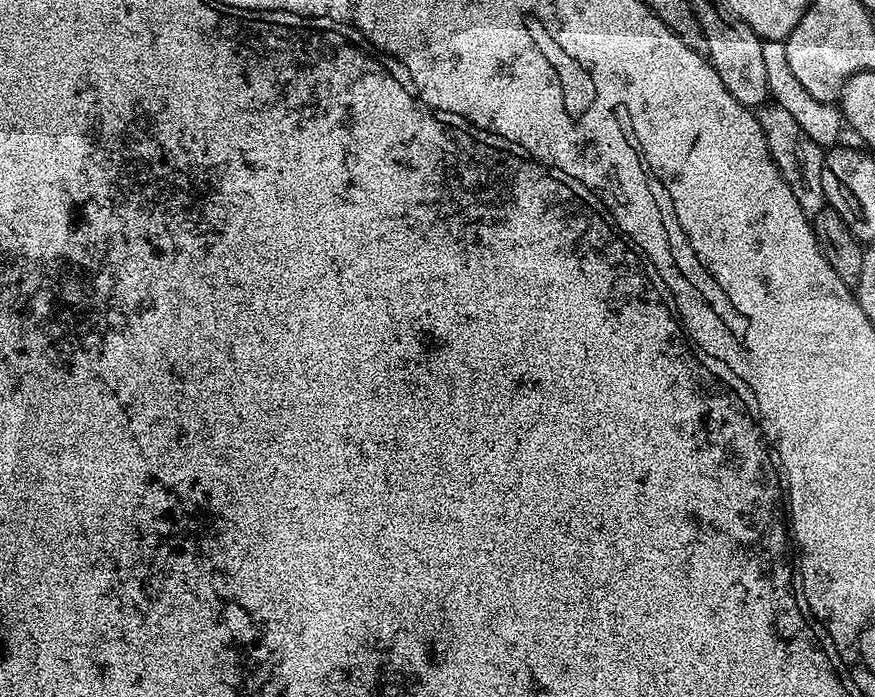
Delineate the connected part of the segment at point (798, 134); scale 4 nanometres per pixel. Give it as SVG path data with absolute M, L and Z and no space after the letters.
M765 102L755 109L758 122L762 126L762 134L766 134L766 146L769 154L774 158L782 178L786 178L786 186L790 186L798 206L807 216L818 214L818 210L826 207L826 197L822 190L822 166L826 155L825 149L821 148L802 126L798 126L788 111L782 110L782 106L771 102Z

